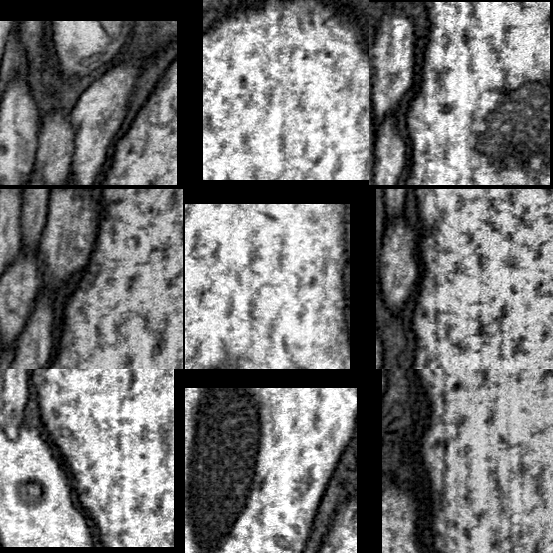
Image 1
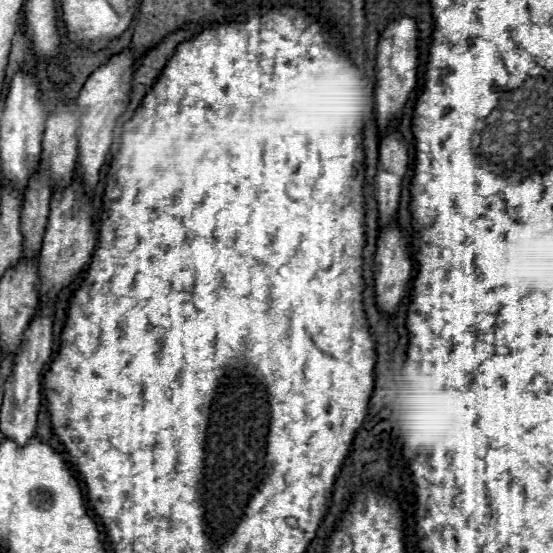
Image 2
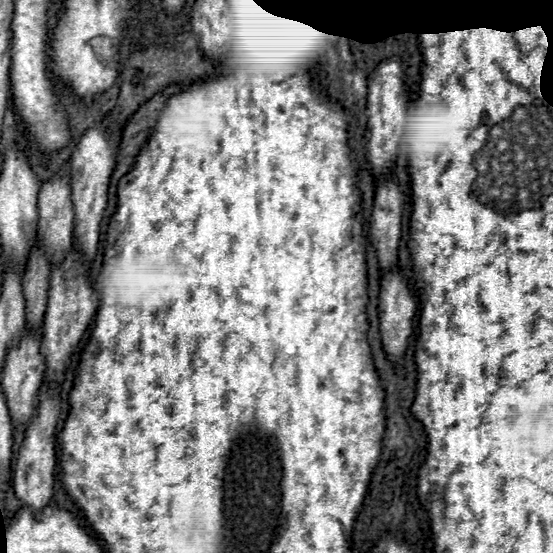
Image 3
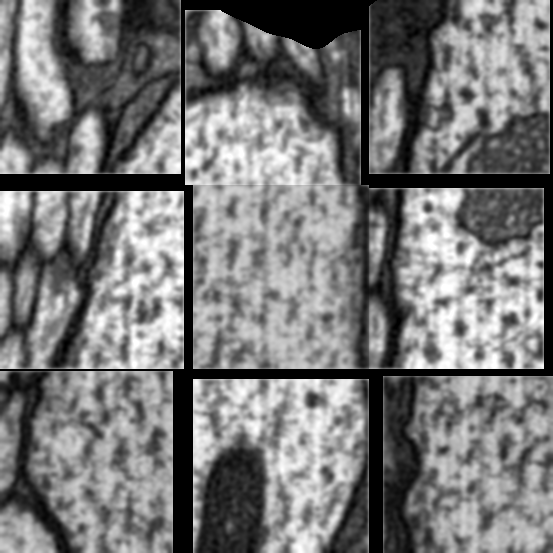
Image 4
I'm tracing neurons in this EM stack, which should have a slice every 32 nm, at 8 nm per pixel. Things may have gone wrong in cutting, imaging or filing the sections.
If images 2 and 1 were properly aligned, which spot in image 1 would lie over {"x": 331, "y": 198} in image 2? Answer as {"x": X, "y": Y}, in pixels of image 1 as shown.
{"x": 312, "y": 218}

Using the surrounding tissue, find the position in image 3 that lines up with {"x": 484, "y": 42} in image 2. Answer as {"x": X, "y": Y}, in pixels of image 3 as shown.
{"x": 473, "y": 74}

